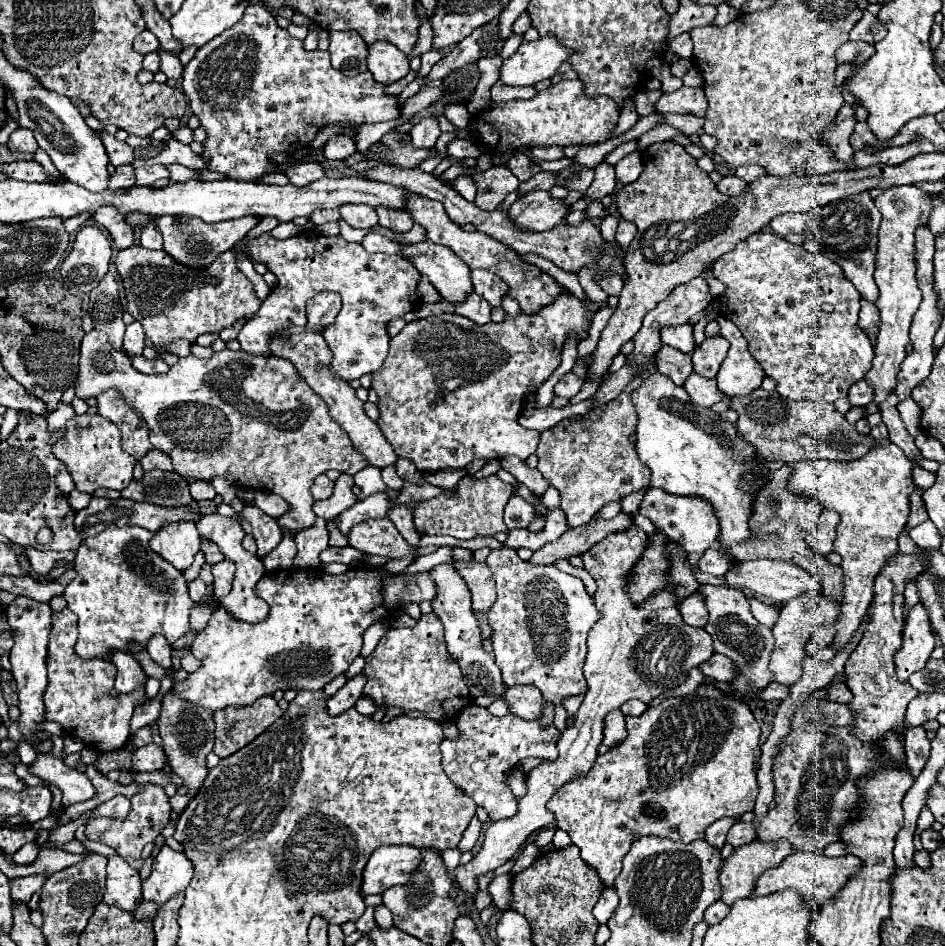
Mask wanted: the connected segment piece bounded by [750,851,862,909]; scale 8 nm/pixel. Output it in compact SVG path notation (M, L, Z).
M796 851L792 853L788 859L784 859L778 867L774 869L766 869L764 875L760 875L760 879L754 885L754 891L750 897L762 897L762 895L770 895L776 891L784 891L788 887L798 889L806 903L810 903L814 909L820 909L828 899L832 899L836 895L836 891L848 881L848 877L852 873L856 873L858 869L862 869L860 859L844 855L844 857L826 857L824 853L810 853L810 851Z

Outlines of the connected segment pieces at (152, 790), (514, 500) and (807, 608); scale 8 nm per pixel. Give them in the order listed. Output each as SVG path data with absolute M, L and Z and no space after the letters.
M148 785L144 787L138 795L132 797L132 811L126 819L92 819L86 825L86 837L106 843L110 845L120 857L124 857L134 869L142 867L142 849L146 843L156 841L156 837L160 835L160 831L168 825L170 821L170 803L168 803L168 795L164 793L164 789L160 785Z
M512 495L504 509L504 523L508 525L508 529L528 529L536 515L538 511L532 503L528 503L524 497Z
M802 595L800 599L792 599L784 605L780 611L778 621L772 627L774 633L774 651L772 651L772 661L770 661L770 671L774 673L774 681L782 685L794 685L802 673L804 673L804 659L806 651L804 645L824 625L834 625L836 623L836 603L832 603L828 597L820 595Z

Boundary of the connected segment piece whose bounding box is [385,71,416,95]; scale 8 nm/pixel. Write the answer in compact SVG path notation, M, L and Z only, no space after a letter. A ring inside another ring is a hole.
M410 71L410 75L406 77L406 79L401 79L400 81L397 81L396 83L392 83L388 85L385 89L385 93L389 95L399 95L402 90L416 77L416 71Z

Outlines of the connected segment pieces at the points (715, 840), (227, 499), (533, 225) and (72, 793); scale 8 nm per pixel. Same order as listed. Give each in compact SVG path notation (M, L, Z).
M726 817L726 819L718 819L716 823L712 823L708 829L706 829L706 841L718 849L722 849L722 845L726 843L726 833L728 829L740 821L740 817Z
M216 476L211 480L216 493L219 494L225 504L230 505L236 498L237 487L224 477Z
M534 189L532 193L520 195L516 203L510 207L510 219L526 229L532 231L548 231L554 225L566 223L570 207L562 201L552 197L548 191Z
M40 753L30 767L30 773L40 777L42 781L48 781L62 789L62 805L68 807L72 803L88 801L96 795L94 785L86 777L84 771L78 771L76 767L68 767L62 759L54 757L52 753Z

